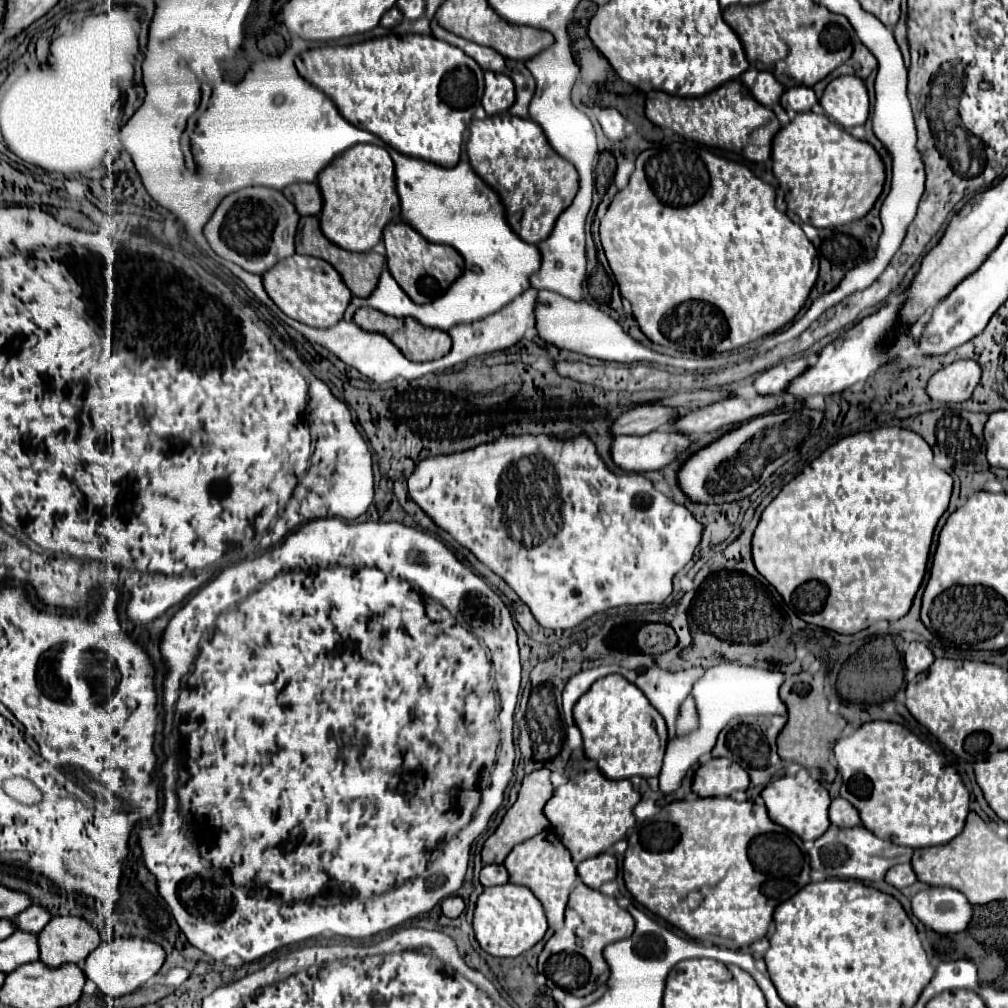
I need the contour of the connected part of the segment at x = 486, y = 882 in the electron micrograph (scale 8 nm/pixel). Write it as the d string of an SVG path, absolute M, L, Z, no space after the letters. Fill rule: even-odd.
M484 865L484 869L480 871L480 883L484 887L502 885L506 881L508 881L508 871L504 865Z

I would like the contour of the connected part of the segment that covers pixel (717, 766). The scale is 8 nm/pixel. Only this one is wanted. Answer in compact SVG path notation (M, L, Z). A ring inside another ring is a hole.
M710 759L706 765L698 767L692 791L700 797L720 797L734 791L746 791L748 785L750 777L740 763L732 759Z

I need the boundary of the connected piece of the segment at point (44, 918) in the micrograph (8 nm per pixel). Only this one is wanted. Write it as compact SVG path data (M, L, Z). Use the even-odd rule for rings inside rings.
M34 905L34 907L28 907L26 911L22 911L22 915L16 917L16 923L18 923L18 929L22 929L22 931L38 933L38 931L42 931L42 927L46 927L46 923L50 919L52 919L52 913L46 907Z

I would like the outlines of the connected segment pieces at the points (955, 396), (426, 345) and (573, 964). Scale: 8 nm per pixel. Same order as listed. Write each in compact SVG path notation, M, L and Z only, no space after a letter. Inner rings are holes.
M956 361L930 377L926 393L938 403L968 401L980 383L980 367L974 361Z
M362 307L354 313L354 323L366 331L376 331L376 333L382 333L386 335L410 361L434 361L434 359L440 359L444 357L450 347L452 347L452 339L446 331L440 331L440 329L430 329L430 327L424 327L420 325L416 319L412 317L406 317L406 319L398 319L398 317L390 317L390 315L384 315L376 309L370 309L370 307Z
M578 883L570 893L566 905L564 927L556 931L546 945L544 957L546 955L548 957L544 963L544 975L564 991L576 997L584 997L596 991L600 985L604 985L610 977L610 967L606 965L606 959L602 955L604 947L608 943L626 939L632 933L634 933L634 919L626 909L618 907L614 897L608 897L596 889L586 887L584 883Z

